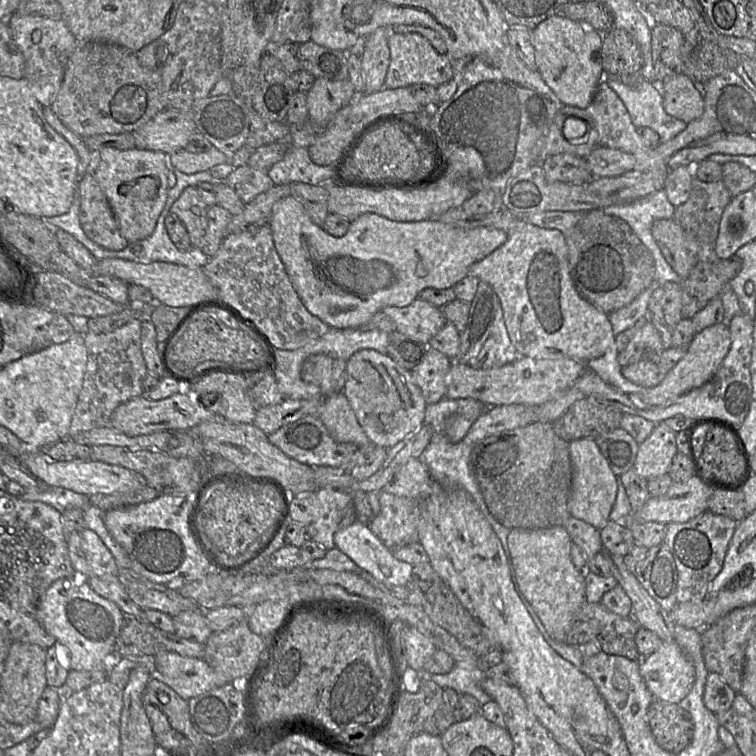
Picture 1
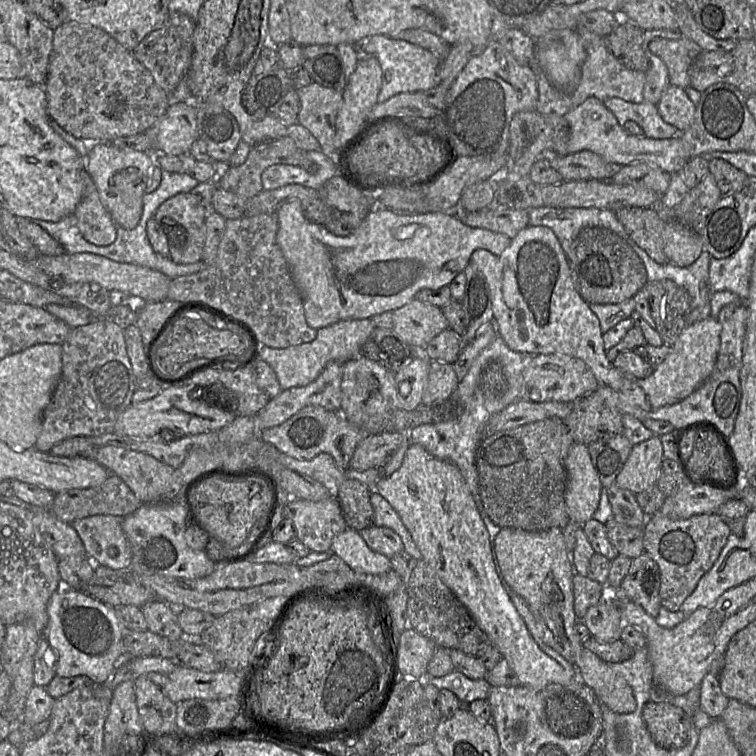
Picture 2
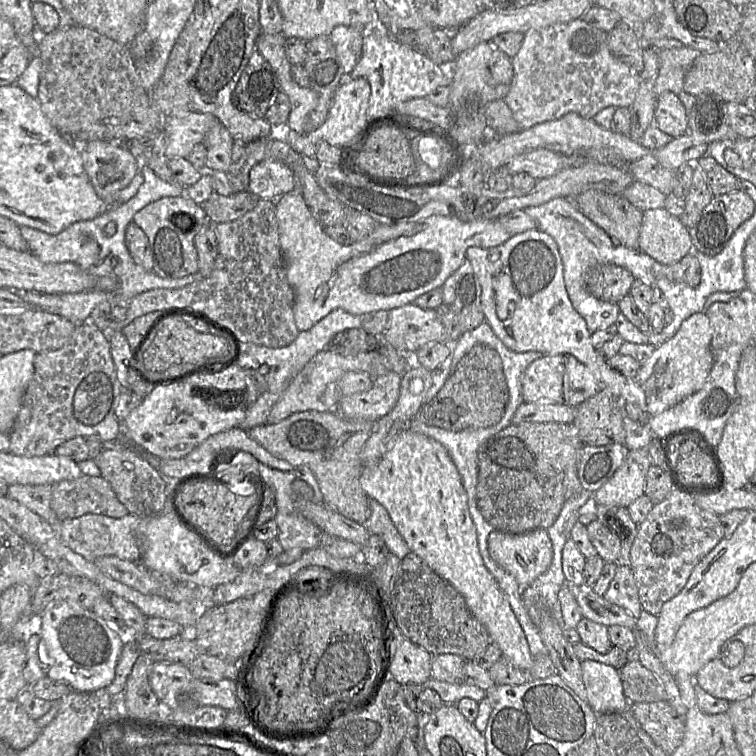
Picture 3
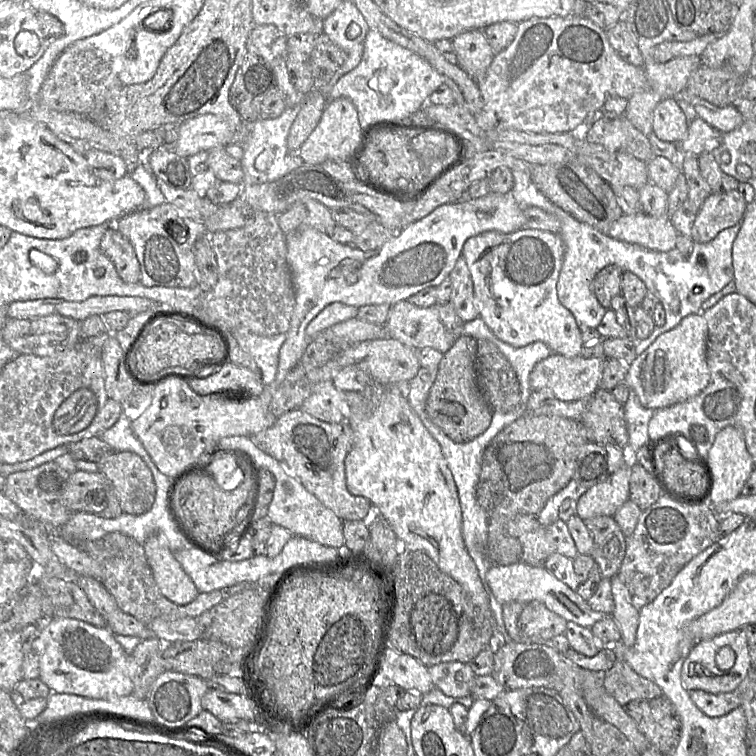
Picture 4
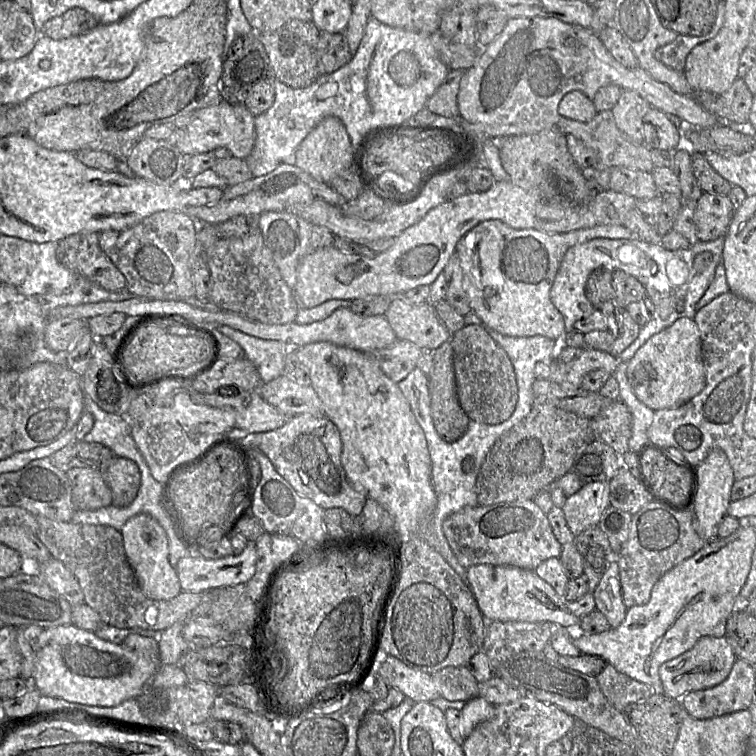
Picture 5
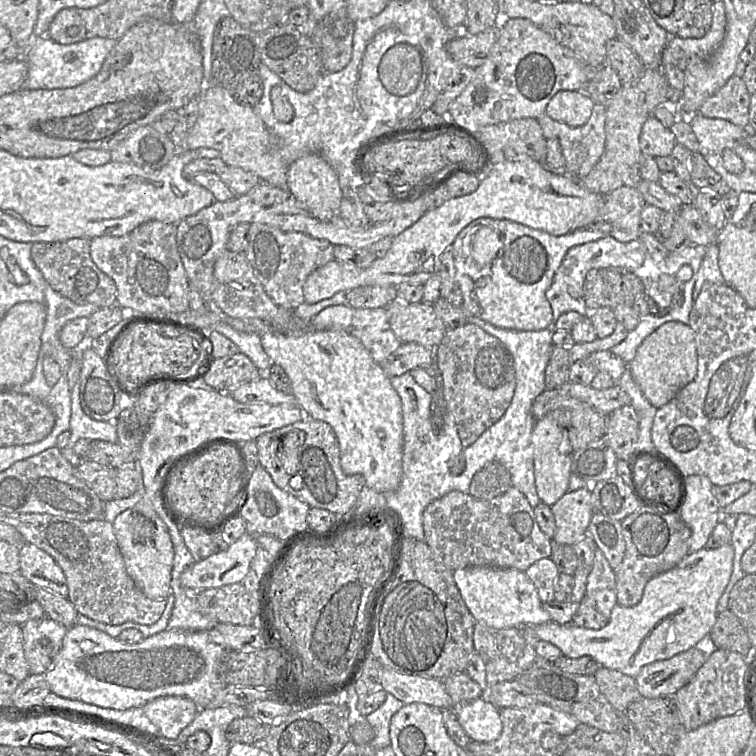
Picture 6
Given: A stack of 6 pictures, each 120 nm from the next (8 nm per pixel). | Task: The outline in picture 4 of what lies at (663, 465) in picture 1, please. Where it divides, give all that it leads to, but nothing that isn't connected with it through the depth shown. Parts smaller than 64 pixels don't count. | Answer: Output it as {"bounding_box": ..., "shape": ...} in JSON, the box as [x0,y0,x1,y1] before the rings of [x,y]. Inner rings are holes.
{"bounding_box":[575,458,630,521],"shape":[[[630,458],[605,481],[594,485],[576,501],[575,513],[586,521],[596,516],[613,516],[629,500]]]}

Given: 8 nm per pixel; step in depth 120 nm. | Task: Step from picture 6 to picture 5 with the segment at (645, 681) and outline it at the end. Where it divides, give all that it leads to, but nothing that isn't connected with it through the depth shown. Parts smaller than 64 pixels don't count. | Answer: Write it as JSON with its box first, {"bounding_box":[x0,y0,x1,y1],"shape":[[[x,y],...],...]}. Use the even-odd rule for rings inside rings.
{"bounding_box":[659,631,736,699],"shape":[[[721,631],[704,636],[690,650],[660,666],[659,676],[663,685],[663,694],[680,699],[689,692],[714,687],[728,677],[736,660],[731,645]]]}

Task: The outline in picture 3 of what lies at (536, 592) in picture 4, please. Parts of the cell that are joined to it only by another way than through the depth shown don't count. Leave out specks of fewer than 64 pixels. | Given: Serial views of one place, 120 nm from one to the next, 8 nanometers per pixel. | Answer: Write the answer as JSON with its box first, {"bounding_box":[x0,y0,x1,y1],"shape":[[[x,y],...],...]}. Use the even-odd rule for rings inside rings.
{"bounding_box":[566,581,637,629],"shape":[[[566,581],[568,588],[576,598],[581,609],[582,617],[603,624],[625,626],[635,629],[637,619],[629,614],[624,608],[605,600],[603,596],[597,595],[587,585],[576,586]]]}

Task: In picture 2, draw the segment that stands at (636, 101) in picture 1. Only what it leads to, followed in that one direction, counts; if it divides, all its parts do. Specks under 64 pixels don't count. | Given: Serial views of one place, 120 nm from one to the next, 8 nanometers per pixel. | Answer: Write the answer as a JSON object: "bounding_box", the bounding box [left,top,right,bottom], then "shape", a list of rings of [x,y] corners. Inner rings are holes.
{"bounding_box":[603,97,680,139],"shape":[[[611,97],[603,102],[621,126],[626,121],[633,121],[642,128],[645,137],[667,139],[678,136],[680,133],[676,127],[662,119],[656,104],[648,101],[632,103],[618,97]]]}

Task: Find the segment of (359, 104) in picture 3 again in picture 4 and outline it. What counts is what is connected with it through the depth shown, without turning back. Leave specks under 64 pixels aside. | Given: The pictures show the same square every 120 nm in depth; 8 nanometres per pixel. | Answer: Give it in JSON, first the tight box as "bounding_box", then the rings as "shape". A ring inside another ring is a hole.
{"bounding_box":[299,98,362,165],"shape":[[[348,98],[329,100],[321,119],[299,149],[299,157],[305,164],[318,165],[327,160],[346,161],[360,141],[362,128],[355,105]]]}

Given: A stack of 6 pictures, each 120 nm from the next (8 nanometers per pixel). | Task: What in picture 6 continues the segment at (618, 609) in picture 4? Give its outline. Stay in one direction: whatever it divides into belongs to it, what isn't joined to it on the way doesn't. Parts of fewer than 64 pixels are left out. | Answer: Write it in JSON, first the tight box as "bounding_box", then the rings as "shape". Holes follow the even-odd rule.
{"bounding_box":[586,548,618,620],"shape":[[[598,548],[595,551],[592,570],[587,578],[586,598],[608,620],[612,609],[618,604],[616,572]]]}

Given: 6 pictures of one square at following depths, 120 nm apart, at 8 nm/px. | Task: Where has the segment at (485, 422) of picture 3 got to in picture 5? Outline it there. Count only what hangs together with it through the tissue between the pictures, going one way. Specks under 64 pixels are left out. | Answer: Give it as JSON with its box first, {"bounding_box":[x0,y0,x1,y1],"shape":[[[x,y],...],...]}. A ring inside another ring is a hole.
{"bounding_box":[429,340,470,442],"shape":[[[450,340],[432,351],[433,365],[429,374],[430,411],[439,436],[447,442],[459,440],[468,430],[470,418],[459,404],[453,365],[453,347]]]}

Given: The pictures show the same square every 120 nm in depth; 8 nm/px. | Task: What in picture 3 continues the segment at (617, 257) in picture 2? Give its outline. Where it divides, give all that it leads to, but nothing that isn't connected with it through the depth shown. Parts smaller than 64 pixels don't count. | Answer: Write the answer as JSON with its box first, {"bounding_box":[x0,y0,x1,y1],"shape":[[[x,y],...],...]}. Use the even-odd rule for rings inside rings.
{"bounding_box":[586,264,635,303],"shape":[[[598,264],[586,275],[586,288],[597,299],[618,303],[629,294],[635,277],[627,269],[615,264]]]}

